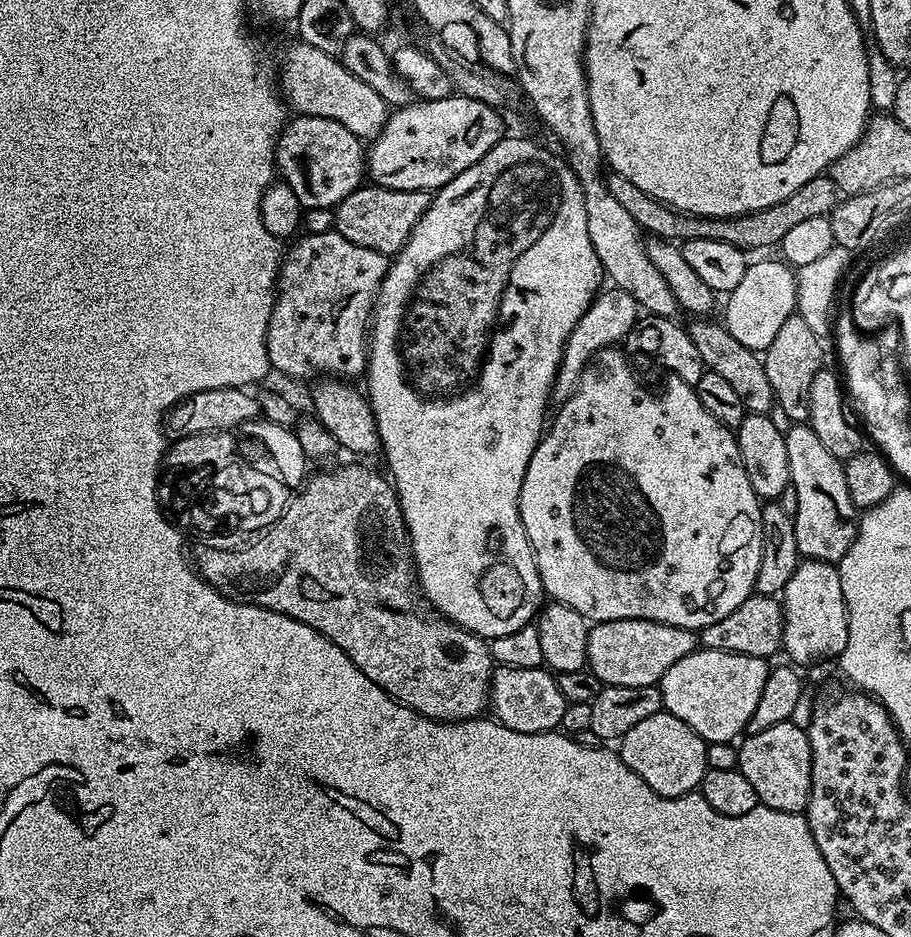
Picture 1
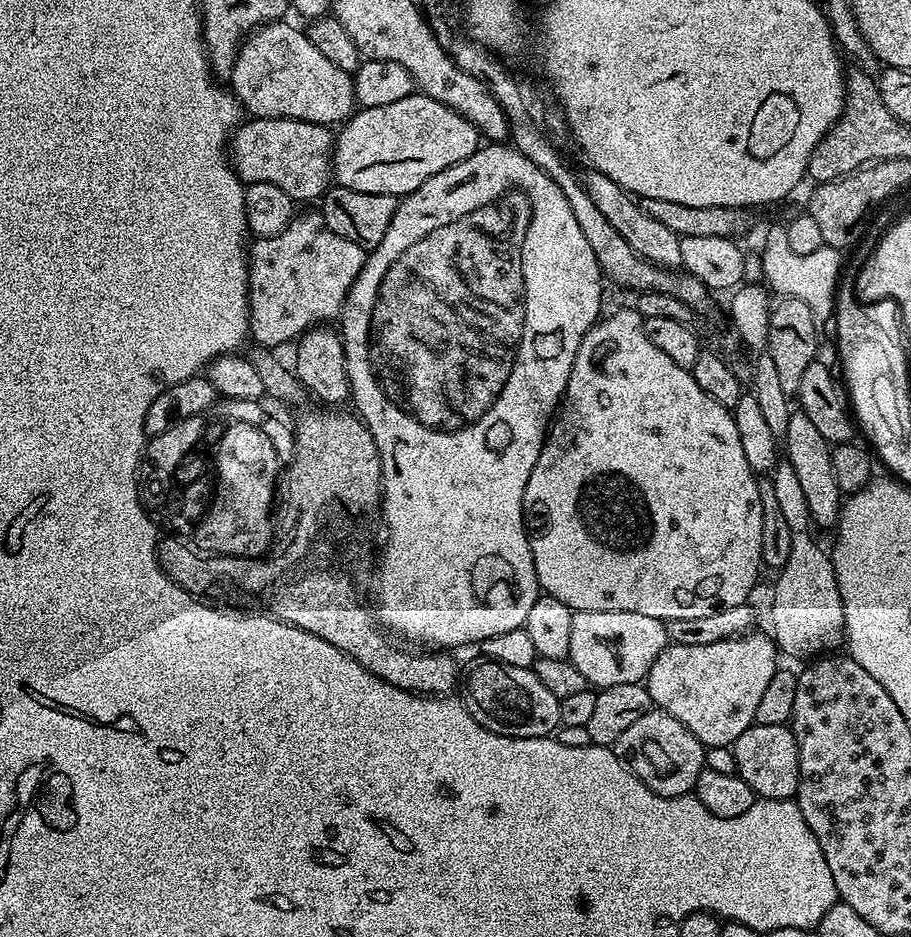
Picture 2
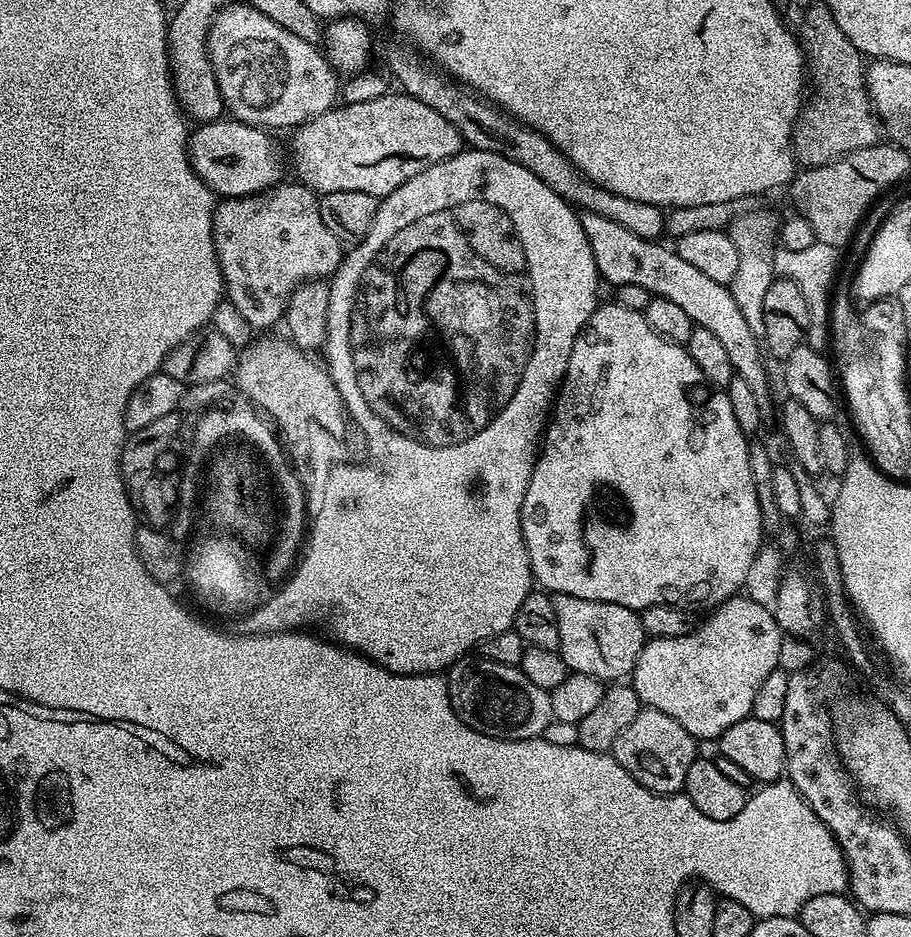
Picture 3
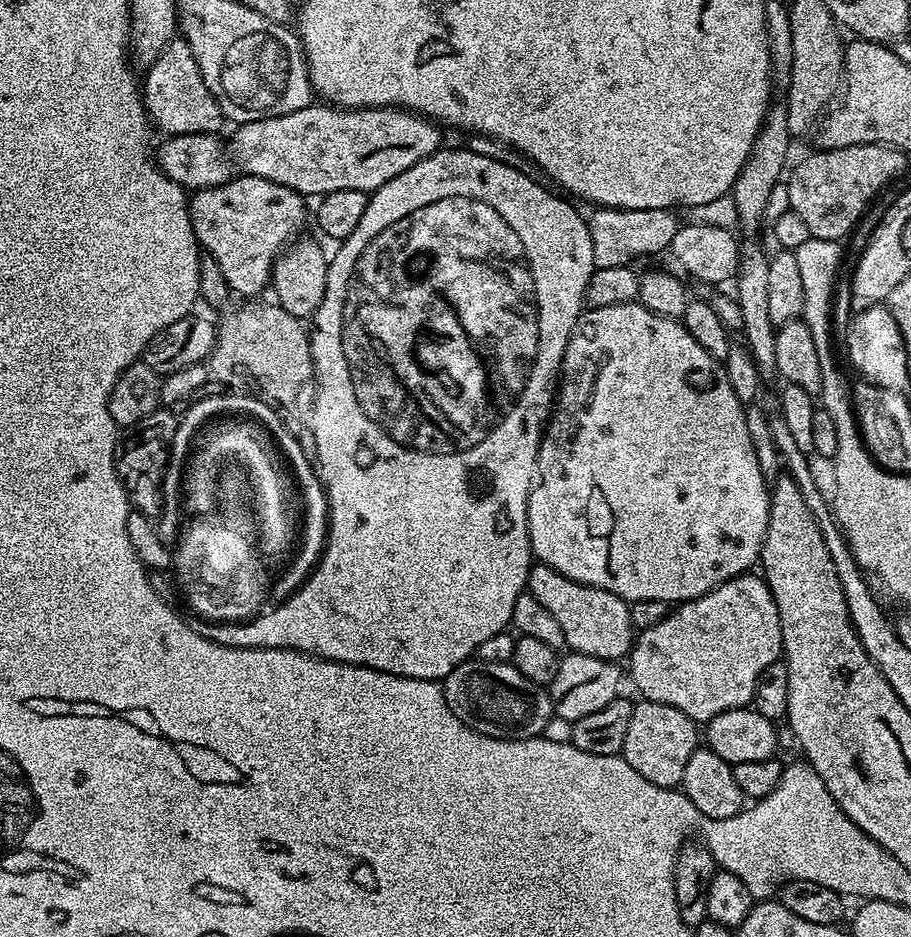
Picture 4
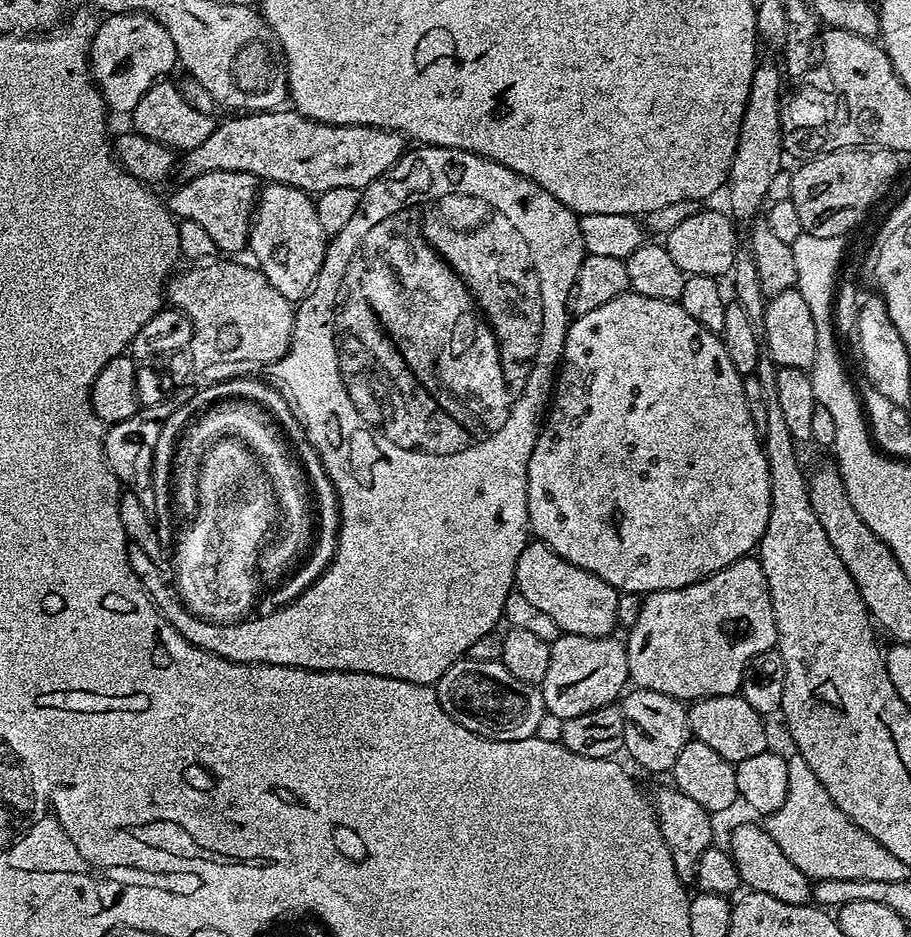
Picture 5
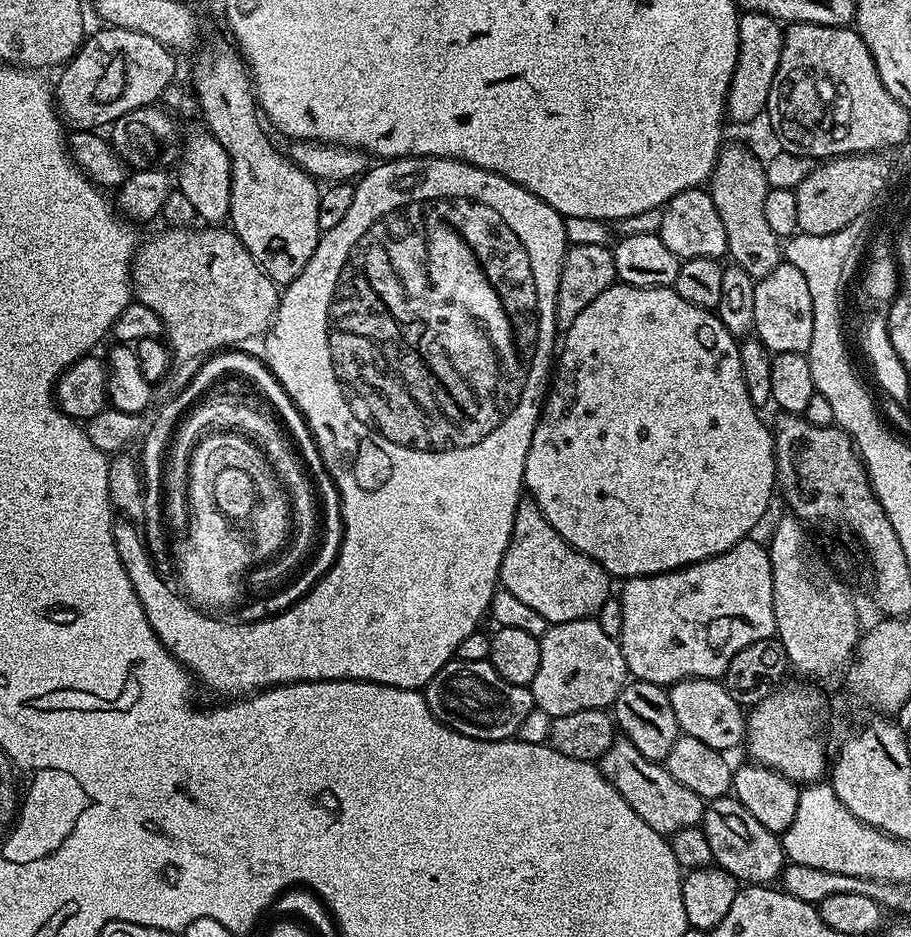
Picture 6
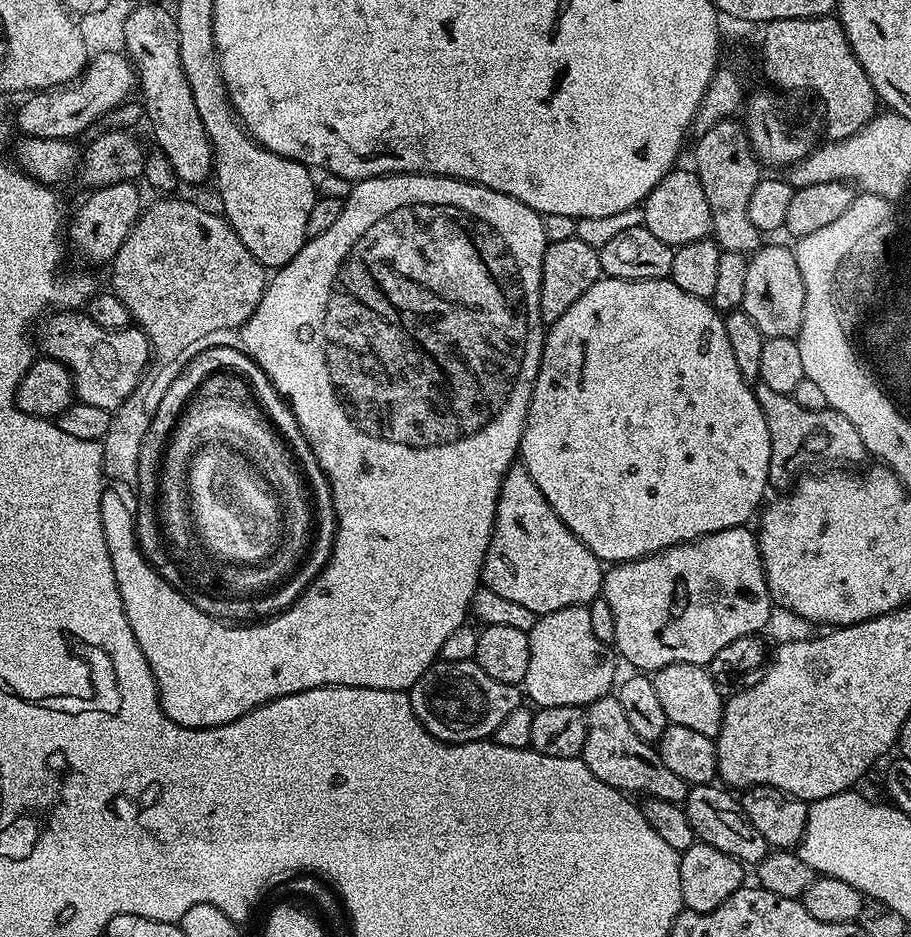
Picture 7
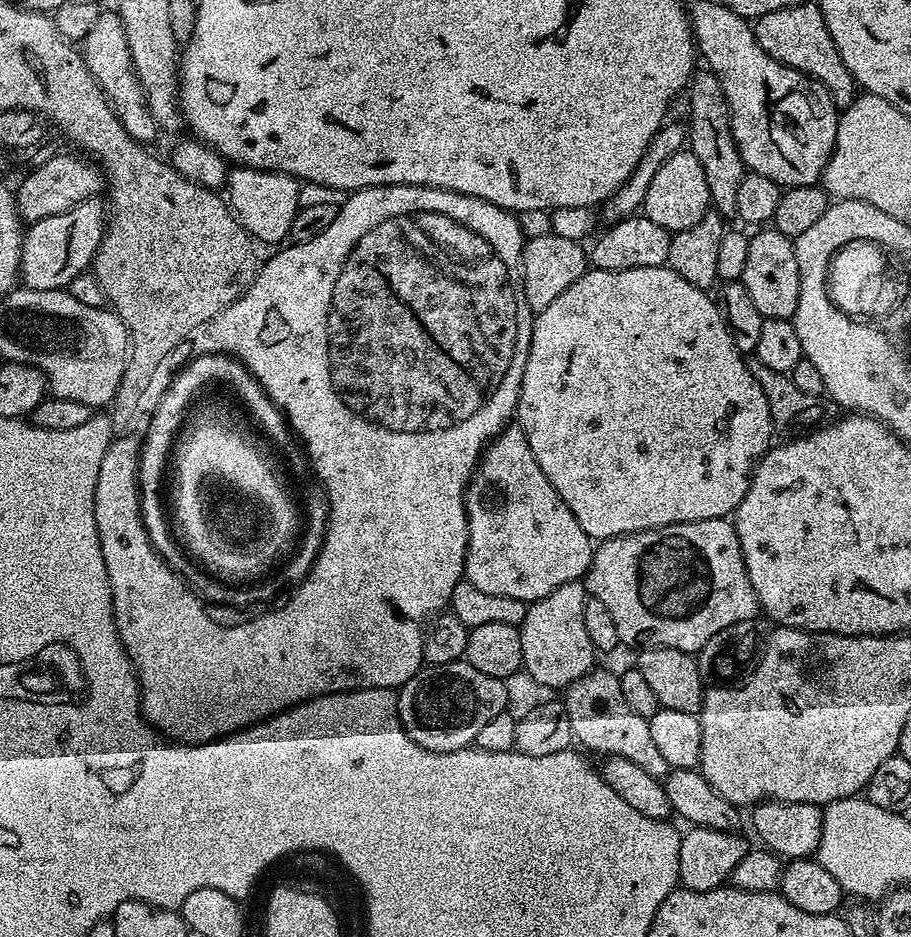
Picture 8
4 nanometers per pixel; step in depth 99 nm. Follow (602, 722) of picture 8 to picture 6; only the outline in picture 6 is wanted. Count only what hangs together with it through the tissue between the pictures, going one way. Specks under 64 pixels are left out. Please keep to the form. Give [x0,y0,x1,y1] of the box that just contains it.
[598,738,706,838]

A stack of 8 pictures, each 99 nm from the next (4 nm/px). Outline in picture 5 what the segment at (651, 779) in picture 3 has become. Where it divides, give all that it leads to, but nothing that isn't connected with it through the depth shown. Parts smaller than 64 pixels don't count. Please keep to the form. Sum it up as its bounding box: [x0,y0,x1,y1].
[619,687,690,773]

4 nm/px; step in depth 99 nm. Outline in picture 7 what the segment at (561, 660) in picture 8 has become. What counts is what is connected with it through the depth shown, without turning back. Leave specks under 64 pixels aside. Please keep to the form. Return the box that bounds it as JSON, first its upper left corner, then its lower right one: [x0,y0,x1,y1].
[522,605,618,709]

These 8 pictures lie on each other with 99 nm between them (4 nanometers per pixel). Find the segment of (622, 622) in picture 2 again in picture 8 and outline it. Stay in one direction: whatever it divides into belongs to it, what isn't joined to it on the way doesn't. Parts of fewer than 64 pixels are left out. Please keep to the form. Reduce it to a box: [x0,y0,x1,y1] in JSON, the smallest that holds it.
[464,426,594,602]

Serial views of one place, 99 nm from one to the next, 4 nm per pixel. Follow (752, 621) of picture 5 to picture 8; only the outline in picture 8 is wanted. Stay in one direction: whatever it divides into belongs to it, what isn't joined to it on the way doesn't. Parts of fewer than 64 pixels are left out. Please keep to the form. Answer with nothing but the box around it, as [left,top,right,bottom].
[586,518,758,654]

